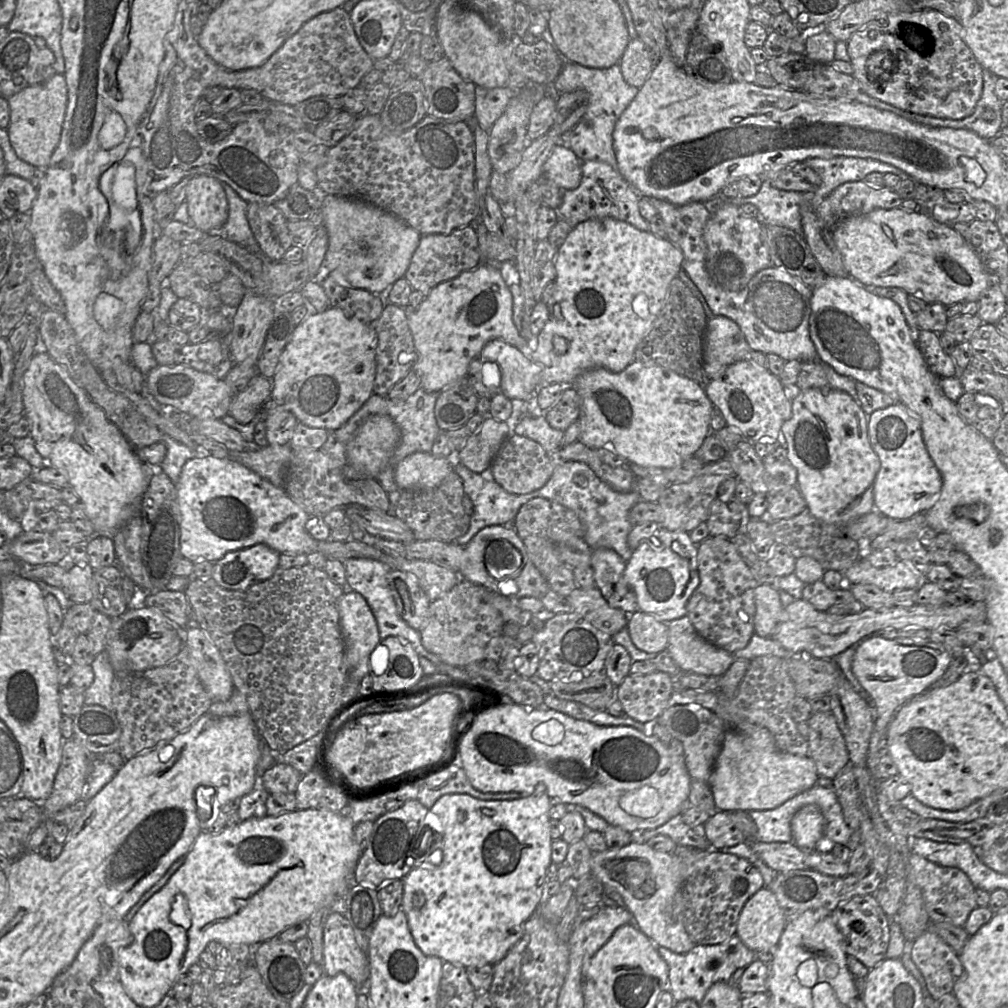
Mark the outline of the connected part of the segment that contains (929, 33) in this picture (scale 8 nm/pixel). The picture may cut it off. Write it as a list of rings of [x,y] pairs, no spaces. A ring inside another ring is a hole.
[[[915,10],[910,13],[890,14],[886,18],[872,21],[856,31],[850,37],[847,42],[847,52],[850,57],[850,63],[853,67],[852,76],[858,80],[862,92],[905,111],[936,118],[960,120],[974,113],[982,94],[984,68],[979,64],[974,54],[964,41],[963,29],[960,22],[957,19],[942,14],[940,11]]]

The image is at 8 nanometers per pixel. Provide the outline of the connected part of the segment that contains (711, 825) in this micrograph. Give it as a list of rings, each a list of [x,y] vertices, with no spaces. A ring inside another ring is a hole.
[[[716,811],[704,823],[705,837],[714,849],[735,846],[745,842],[742,831],[726,811]]]

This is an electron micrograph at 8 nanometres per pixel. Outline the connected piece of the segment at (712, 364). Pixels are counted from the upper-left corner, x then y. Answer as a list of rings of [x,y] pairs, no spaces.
[[[715,315],[708,320],[706,334],[704,336],[704,374],[710,379],[719,378],[732,364],[749,358],[750,351],[743,332],[731,319],[725,316]]]

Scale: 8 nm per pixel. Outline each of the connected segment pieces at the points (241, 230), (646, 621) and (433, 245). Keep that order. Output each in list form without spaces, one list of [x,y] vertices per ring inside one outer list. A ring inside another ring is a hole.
[[[221,182],[221,185],[228,201],[228,218],[219,232],[235,243],[258,251],[257,242],[247,220],[248,202],[228,184]]]
[[[643,611],[629,614],[627,628],[631,640],[638,649],[657,654],[667,649],[668,625],[654,615]]]
[[[473,226],[453,230],[450,234],[421,235],[419,245],[411,258],[404,278],[413,290],[427,296],[441,282],[451,280],[461,272],[472,270],[481,264],[478,237]]]

